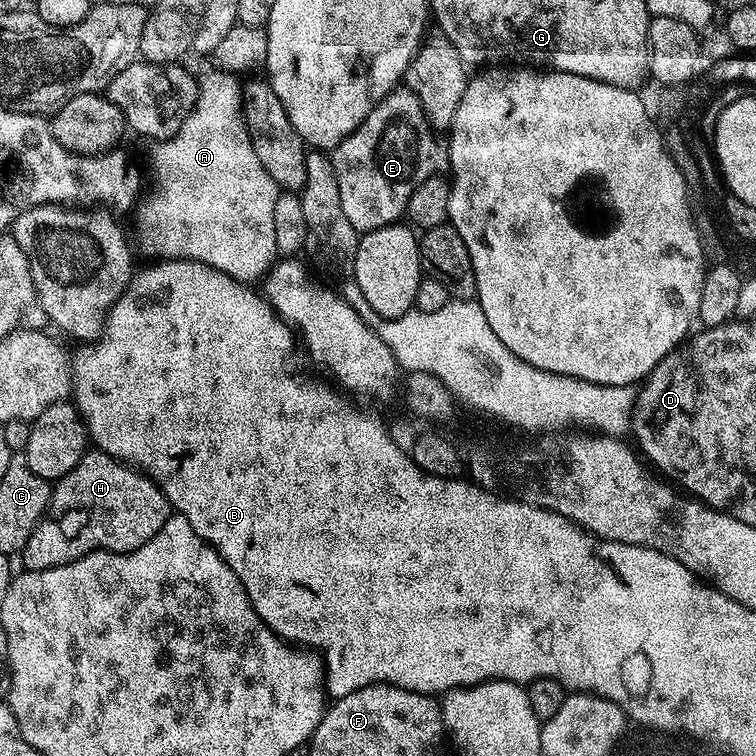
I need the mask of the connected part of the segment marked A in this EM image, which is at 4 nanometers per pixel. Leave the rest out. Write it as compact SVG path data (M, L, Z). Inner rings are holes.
M199 88L196 89L196 104L192 107L191 114L184 120L184 124L177 130L177 133L168 140L162 140L151 145L152 148L152 180L156 183L156 201L141 214L136 220L136 236L140 239L140 248L146 255L152 256L148 258L163 258L165 260L197 260L203 264L208 264L212 268L218 269L219 272L224 272L228 276L232 276L241 282L260 282L267 276L268 271L271 270L273 264L277 263L278 253L276 250L276 243L274 242L274 202L279 198L281 189L276 187L274 178L270 178L270 174L266 174L266 166L262 166L262 162L258 162L258 154L254 150L254 146L250 142L250 134L248 127L244 121L244 93L236 96L236 100L232 100L232 96L228 96L228 88Z

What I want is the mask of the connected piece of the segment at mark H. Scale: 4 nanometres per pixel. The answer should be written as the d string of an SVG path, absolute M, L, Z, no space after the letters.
M89 450L70 474L55 481L48 511L24 547L24 567L41 572L91 552L133 552L162 530L169 515L167 498L149 476L105 452Z

